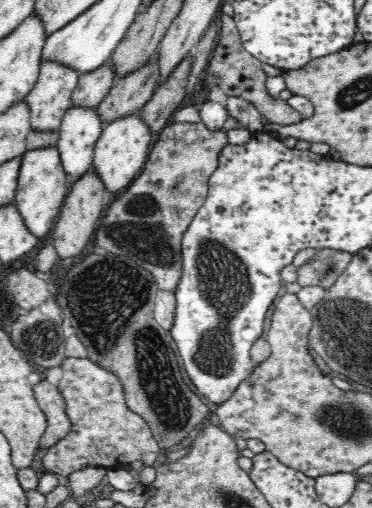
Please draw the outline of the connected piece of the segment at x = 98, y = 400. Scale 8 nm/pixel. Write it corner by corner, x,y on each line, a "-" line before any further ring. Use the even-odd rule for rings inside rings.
66,357
62,361
61,371
61,381
57,386
63,400
65,400
65,414
69,416
71,429
63,440
47,449
47,453
42,459
43,465
49,471
63,477
67,477
71,473
83,469
83,467
118,469
132,461
143,461
144,466
153,465
153,461
160,454
160,446
155,441
153,432
147,422
139,414
135,414
128,409
119,378
87,357

